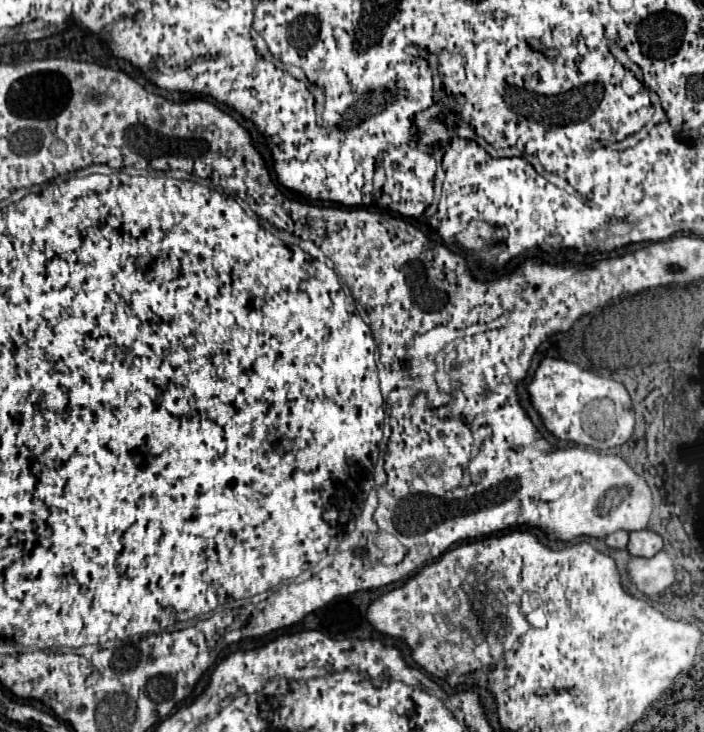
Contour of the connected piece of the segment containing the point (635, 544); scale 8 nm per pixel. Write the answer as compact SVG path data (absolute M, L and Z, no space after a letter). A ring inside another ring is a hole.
M651 529L633 531L627 549L635 557L653 557L663 549L663 539L659 533L651 531Z

